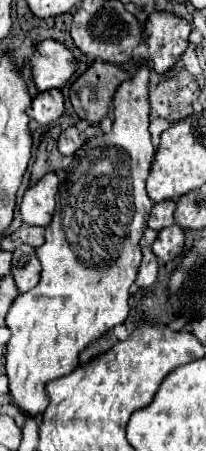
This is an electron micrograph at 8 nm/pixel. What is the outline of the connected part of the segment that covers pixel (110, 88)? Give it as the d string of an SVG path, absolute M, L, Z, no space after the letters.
M94 62L70 88L70 102L76 114L92 126L98 126L110 112L118 86L128 78L130 74L120 66Z

